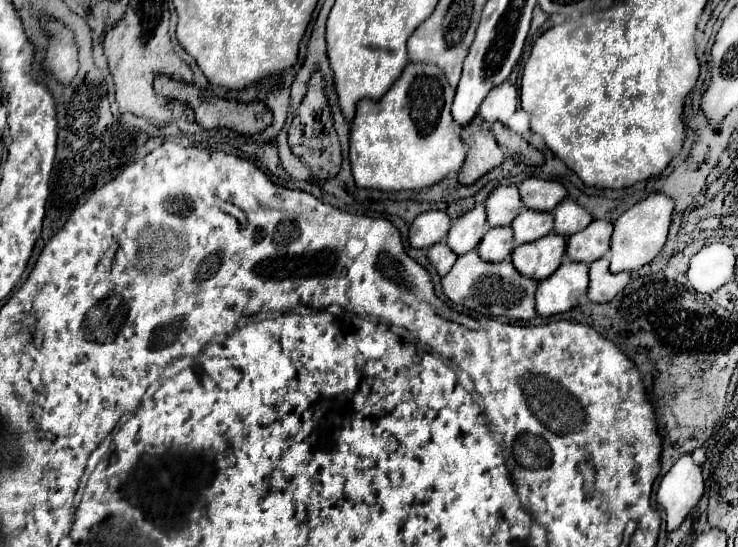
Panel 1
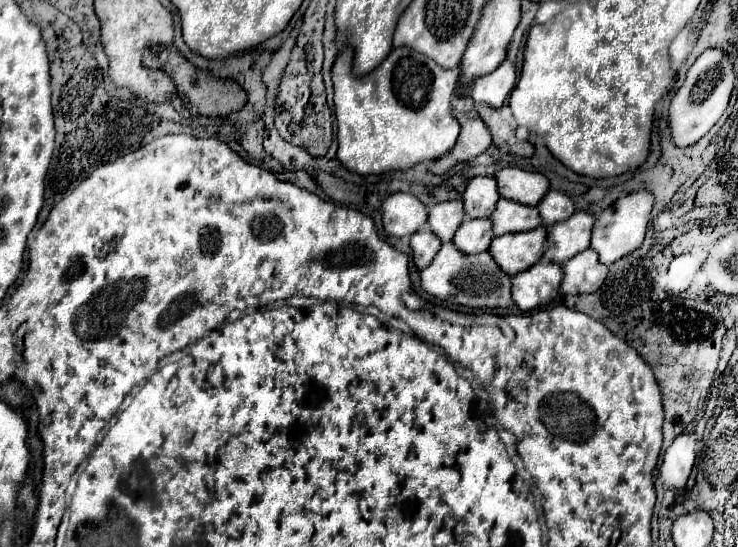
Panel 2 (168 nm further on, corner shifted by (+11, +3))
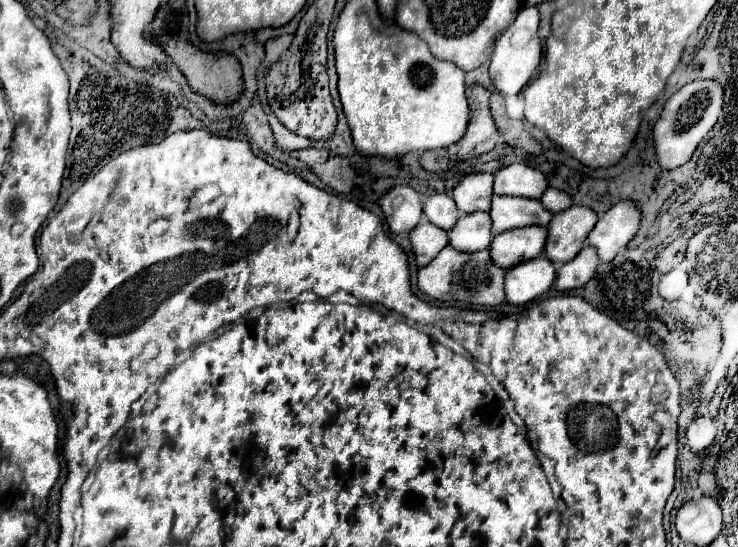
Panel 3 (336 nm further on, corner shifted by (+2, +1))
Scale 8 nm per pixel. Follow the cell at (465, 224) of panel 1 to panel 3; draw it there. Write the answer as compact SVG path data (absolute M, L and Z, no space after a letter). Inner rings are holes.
M434 194L424 202L424 216L428 222L442 230L450 230L458 222L458 208L454 204L454 198L448 194Z

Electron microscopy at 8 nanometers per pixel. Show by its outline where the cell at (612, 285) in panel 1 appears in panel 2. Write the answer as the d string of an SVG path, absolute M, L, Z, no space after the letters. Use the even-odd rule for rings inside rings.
M587 248L563 264L563 282L559 286L559 292L561 294L593 292L597 290L597 286L601 286L605 274L607 274L607 266L599 262L595 250Z

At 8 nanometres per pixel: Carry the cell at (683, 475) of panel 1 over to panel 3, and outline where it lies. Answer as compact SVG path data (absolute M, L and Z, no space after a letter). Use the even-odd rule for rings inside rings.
M708 416L696 418L696 420L688 426L688 430L686 430L686 442L688 442L688 446L690 446L692 452L702 452L702 450L706 450L706 448L712 444L714 436L716 436L716 424L714 424L714 420L708 418Z

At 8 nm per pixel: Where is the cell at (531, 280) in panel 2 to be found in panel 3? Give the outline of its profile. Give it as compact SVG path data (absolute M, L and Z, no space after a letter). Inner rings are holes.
M544 254L538 256L538 260L528 260L524 264L518 264L506 272L506 302L516 306L530 304L536 298L550 292L554 288L554 280L556 280L556 266L550 260L546 260Z

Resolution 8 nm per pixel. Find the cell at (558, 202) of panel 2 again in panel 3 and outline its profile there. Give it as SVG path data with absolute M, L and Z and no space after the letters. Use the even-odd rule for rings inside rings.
M548 188L546 194L540 198L540 202L544 204L546 210L550 210L552 214L558 214L558 212L564 212L566 208L572 208L574 206L574 200L562 192L562 190L556 190L556 188Z

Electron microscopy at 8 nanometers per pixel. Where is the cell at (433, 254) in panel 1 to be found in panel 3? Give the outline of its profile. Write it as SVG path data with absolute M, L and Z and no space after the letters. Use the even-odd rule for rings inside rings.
M420 222L410 232L410 242L414 248L416 264L422 268L422 264L430 264L430 260L434 260L434 256L438 256L438 252L448 244L448 234L430 222Z

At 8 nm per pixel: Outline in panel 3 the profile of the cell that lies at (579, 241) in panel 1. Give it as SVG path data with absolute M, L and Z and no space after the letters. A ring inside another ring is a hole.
M572 206L556 214L548 224L548 240L544 250L546 258L550 258L556 266L562 266L578 256L596 222L596 212L584 206Z

